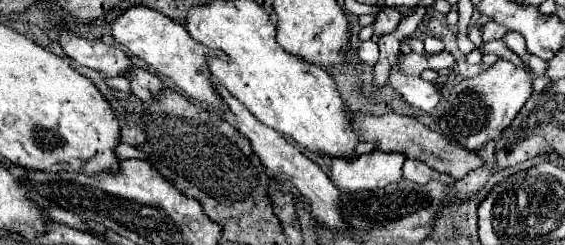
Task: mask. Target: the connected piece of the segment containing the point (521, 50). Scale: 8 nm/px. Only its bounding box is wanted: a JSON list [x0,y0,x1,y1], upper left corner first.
[502,33,528,57]

